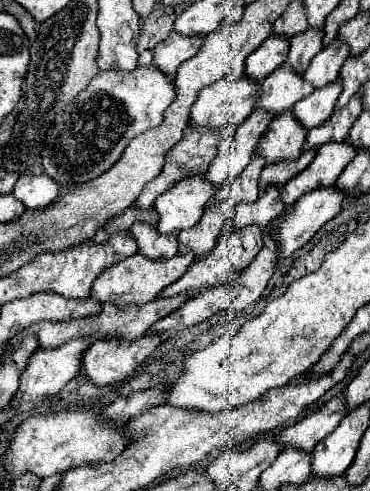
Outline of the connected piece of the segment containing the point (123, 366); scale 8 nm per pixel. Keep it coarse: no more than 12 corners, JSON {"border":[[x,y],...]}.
{"border":[[95,340],[81,372],[95,386],[125,382],[161,342]]}

